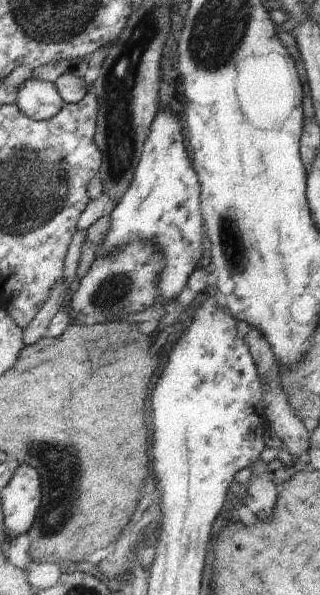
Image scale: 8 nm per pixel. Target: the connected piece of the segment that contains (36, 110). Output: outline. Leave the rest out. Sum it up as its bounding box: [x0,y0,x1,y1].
[17,79,66,120]

